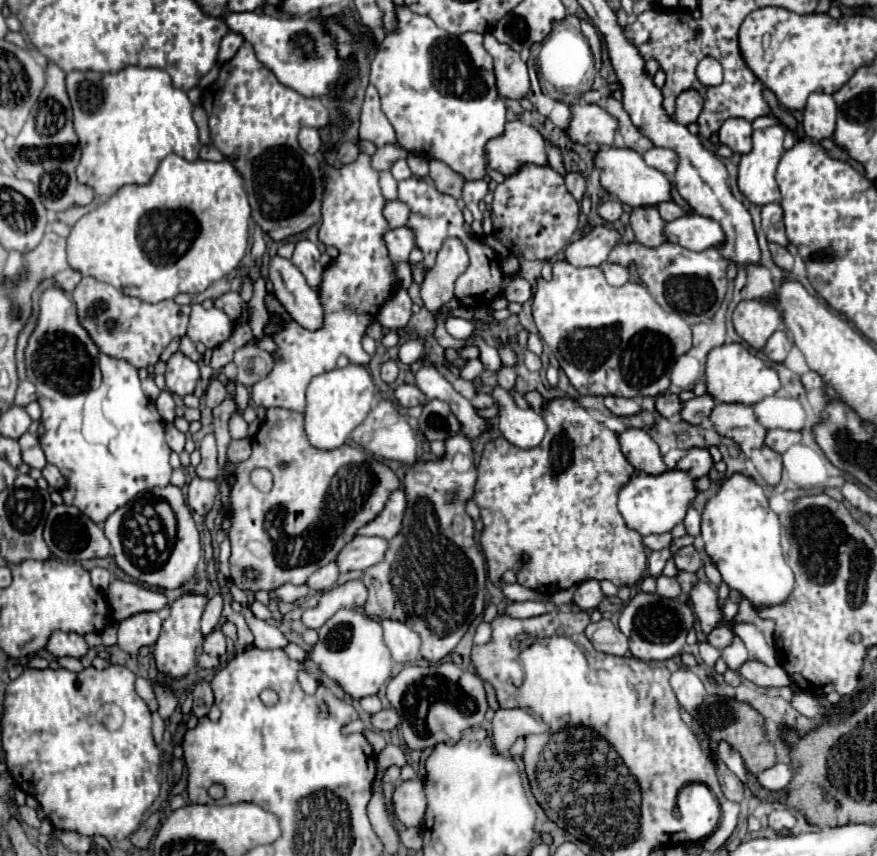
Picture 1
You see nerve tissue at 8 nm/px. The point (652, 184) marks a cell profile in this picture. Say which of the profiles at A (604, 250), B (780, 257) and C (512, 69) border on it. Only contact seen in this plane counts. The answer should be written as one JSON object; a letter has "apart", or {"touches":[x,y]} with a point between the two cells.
{"A":"apart","B":"apart","C":"apart"}

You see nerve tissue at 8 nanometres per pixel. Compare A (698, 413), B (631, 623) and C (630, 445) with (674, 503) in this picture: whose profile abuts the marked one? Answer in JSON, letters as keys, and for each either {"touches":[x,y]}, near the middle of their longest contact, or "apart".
{"A":"apart","B":"apart","C":{"touches":[651,474]}}

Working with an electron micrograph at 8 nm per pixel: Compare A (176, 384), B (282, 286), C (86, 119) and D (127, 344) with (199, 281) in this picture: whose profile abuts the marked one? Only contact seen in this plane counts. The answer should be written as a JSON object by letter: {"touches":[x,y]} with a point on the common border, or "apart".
{"A":"apart","B":"apart","C":{"touches":[156,170]},"D":{"touches":[126,293]}}

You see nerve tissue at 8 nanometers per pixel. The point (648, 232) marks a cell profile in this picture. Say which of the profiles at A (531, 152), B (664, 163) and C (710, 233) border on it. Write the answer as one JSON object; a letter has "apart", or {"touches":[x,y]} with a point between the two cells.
{"A":"apart","B":"apart","C":{"touches":[665,232]}}

